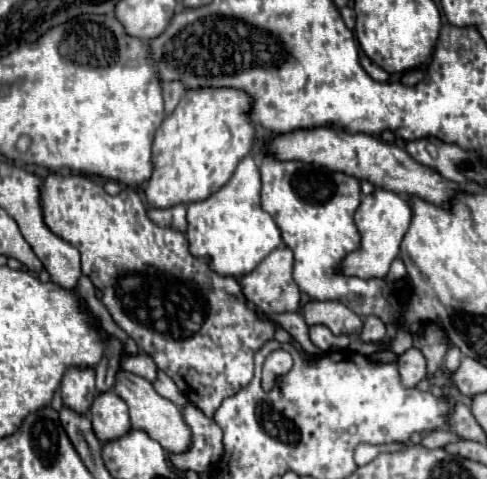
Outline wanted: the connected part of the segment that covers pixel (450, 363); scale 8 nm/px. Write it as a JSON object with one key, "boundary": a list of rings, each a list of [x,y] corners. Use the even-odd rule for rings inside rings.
{"boundary":[[[449,347],[449,351],[447,351],[447,357],[445,357],[445,367],[447,367],[449,371],[455,371],[455,369],[459,367],[461,359],[463,359],[463,353],[461,353],[461,349],[459,349],[459,347]]]}

